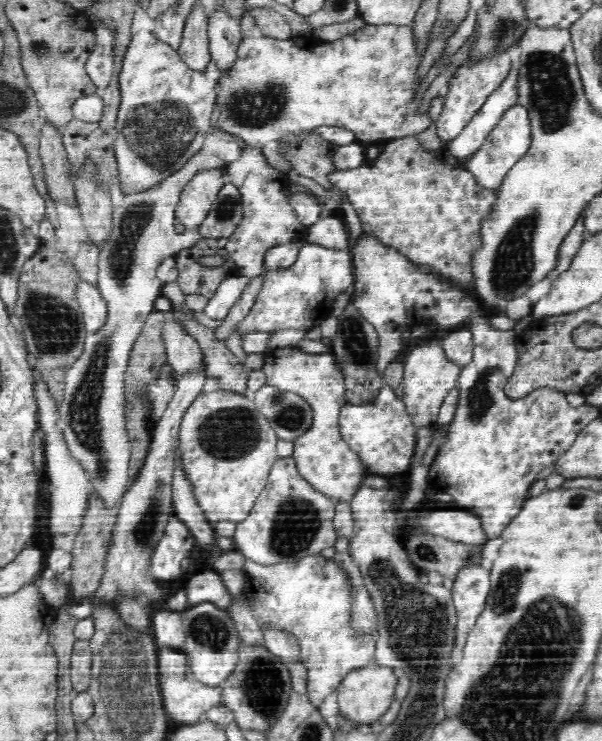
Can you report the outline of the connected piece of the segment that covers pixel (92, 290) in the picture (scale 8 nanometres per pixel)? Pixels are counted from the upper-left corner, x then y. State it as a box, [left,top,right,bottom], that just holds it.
[76,280,108,333]

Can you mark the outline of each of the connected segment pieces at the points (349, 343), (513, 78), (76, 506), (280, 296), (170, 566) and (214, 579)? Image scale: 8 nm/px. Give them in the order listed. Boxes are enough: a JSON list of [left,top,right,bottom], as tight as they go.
[[328,302,385,405],[448,67,518,162],[34,373,91,536],[223,242,354,363],[150,515,196,583],[185,567,233,609]]

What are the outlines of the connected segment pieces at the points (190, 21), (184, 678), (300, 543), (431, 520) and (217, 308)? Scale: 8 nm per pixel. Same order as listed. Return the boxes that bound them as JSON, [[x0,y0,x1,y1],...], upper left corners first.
[[178,2,211,71],[158,647,223,725],[233,458,337,565],[418,510,488,544],[204,274,249,320]]

